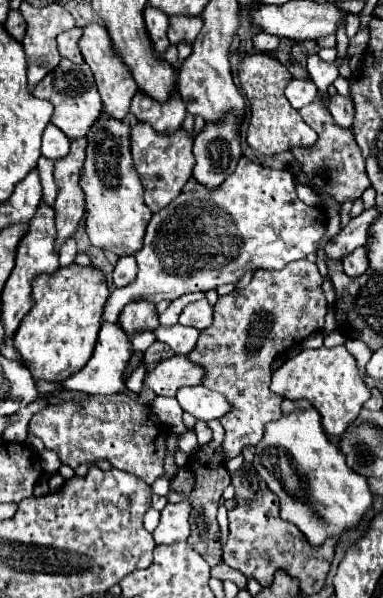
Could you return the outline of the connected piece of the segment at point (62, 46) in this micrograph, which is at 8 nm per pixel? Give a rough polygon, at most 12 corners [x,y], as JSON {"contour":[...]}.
{"contour":[[81,27],[57,37],[59,53],[77,65],[83,63]]}

